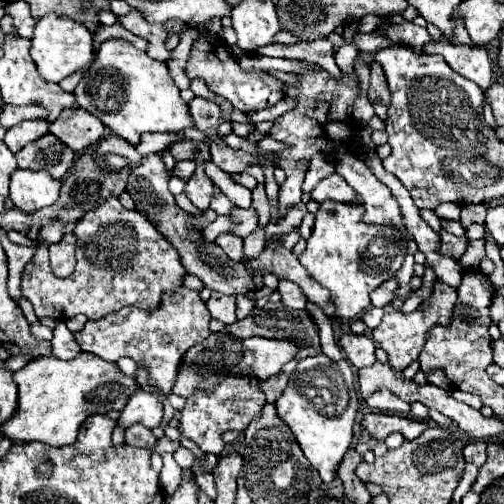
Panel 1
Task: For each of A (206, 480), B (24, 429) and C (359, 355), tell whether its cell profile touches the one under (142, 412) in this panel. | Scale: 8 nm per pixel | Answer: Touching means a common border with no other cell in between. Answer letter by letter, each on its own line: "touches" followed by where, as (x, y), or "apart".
A: apart
B: touches (128, 398)
C: apart

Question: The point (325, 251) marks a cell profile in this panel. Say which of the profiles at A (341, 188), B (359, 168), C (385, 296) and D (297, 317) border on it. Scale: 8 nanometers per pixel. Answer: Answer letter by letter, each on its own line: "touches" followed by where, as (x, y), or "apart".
A: touches (338, 201)
B: touches (376, 224)
C: touches (377, 287)
D: apart

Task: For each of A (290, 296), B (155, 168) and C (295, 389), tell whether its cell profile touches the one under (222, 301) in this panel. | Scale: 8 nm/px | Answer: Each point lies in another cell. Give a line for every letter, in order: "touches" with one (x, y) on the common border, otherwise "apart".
A: apart
B: touches (224, 293)
C: apart

